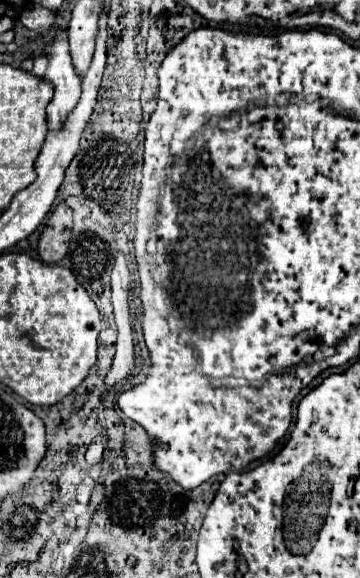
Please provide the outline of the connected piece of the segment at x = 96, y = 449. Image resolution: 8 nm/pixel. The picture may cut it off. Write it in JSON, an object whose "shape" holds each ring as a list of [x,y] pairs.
{"shape":[[[105,433],[97,435],[95,441],[89,445],[89,449],[87,449],[87,453],[85,453],[85,459],[87,459],[89,465],[97,465],[97,463],[101,463],[105,445],[107,445],[107,435],[105,435]]]}

